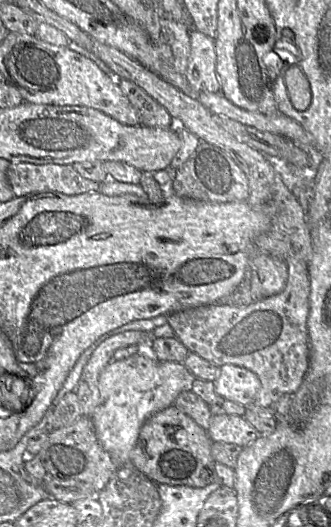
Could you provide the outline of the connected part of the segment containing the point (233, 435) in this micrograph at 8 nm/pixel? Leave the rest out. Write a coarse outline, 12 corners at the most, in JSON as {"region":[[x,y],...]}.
{"region":[[213,414],[213,442],[244,448],[260,435],[244,416]]}

